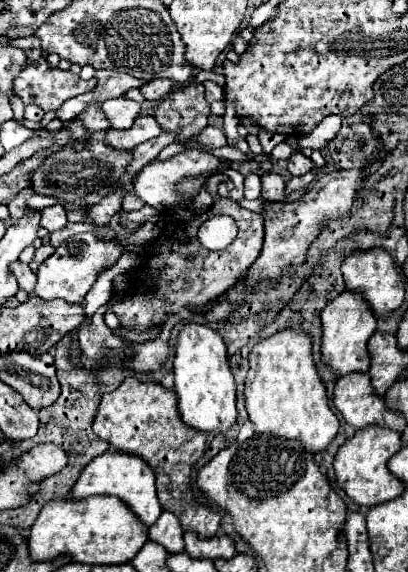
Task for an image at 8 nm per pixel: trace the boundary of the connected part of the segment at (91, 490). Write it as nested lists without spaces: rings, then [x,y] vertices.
[[[109,450],[101,456],[97,456],[93,462],[89,462],[83,468],[81,476],[77,478],[77,482],[71,488],[73,500],[83,500],[89,496],[103,496],[103,494],[117,496],[127,508],[131,508],[131,512],[143,522],[145,528],[149,528],[161,514],[161,506],[159,506],[159,500],[155,494],[155,472],[141,458],[137,458],[133,454]]]

